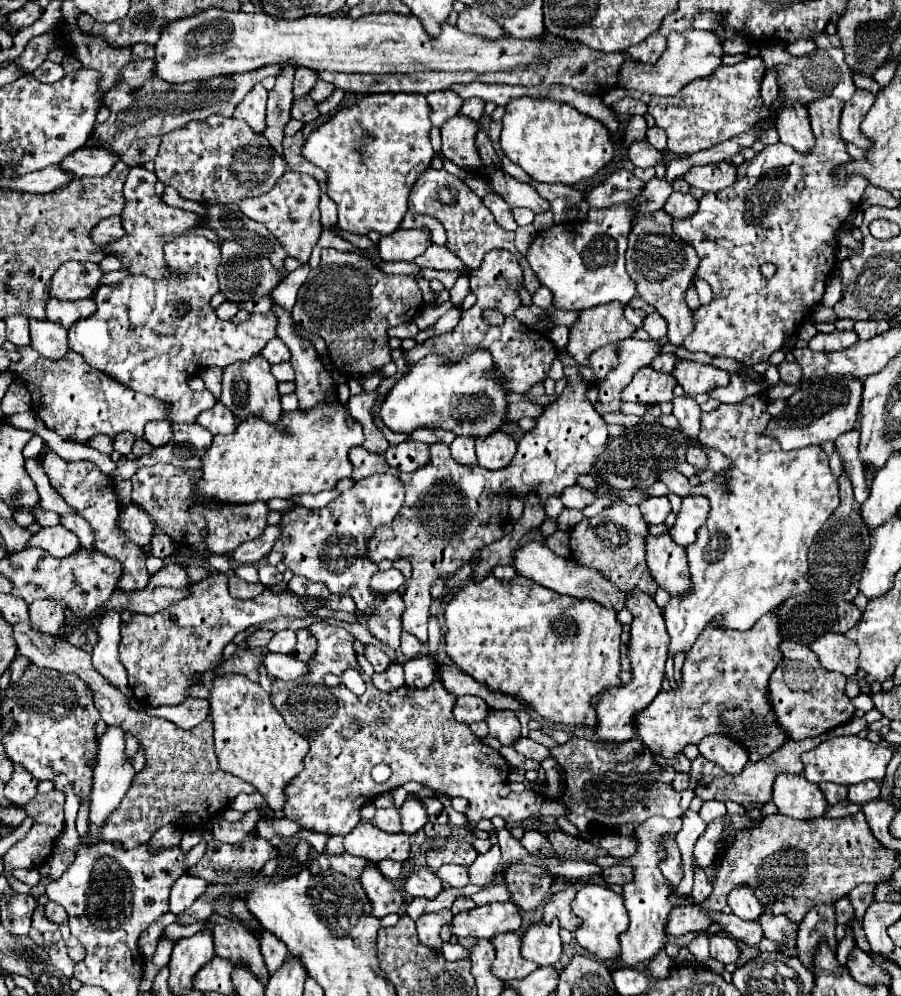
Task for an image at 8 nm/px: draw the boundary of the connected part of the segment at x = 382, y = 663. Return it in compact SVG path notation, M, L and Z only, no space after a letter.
M371 644L365 646L365 656L373 664L375 672L385 672L389 668L389 664L391 664L391 658L379 646L371 646Z

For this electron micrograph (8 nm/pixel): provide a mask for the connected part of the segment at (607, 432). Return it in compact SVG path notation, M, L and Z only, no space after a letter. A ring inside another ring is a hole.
M581 376L569 380L559 400L547 406L543 418L537 420L535 430L523 436L513 462L503 470L461 466L451 458L449 446L443 444L431 446L429 466L411 474L391 470L391 466L387 466L385 456L381 454L367 452L361 446L351 450L349 460L353 464L355 480L359 480L359 474L391 472L397 474L405 484L405 500L395 522L375 532L375 538L369 542L367 558L371 558L371 562L375 564L381 560L399 560L399 558L411 562L413 574L405 584L407 592L403 596L405 602L403 630L415 634L421 640L421 644L427 642L431 584L439 576L453 576L463 564L467 564L473 558L477 550L503 536L503 522L505 524L509 522L509 500L519 498L525 502L527 496L537 494L537 498L545 504L551 496L559 496L563 488L575 486L581 474L589 474L597 460L597 454L603 452L603 448L607 448L611 438L623 436L625 428L603 422L601 416L595 412L593 404L585 398L589 386L591 384L585 382ZM541 476L543 476L543 492L541 492ZM421 502L423 510L429 512L425 520L421 520L419 516Z

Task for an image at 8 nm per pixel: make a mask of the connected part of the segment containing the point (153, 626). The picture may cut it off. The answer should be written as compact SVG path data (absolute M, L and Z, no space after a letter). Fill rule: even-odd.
M225 574L195 584L195 594L187 602L165 610L165 616L147 616L147 624L121 624L119 660L129 674L129 686L135 698L145 706L177 706L189 696L189 688L199 684L207 670L213 670L223 660L223 648L235 634L261 622L287 616L307 618L313 610L323 608L321 600L295 596L287 588L281 594L263 590L257 598L235 600L227 592ZM193 676L199 676L195 680Z

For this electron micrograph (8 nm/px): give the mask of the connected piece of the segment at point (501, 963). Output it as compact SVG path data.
M501 934L499 938L491 938L491 944L495 948L495 960L491 966L491 972L503 980L521 980L537 970L533 962L527 962L521 956L521 936L519 934Z

